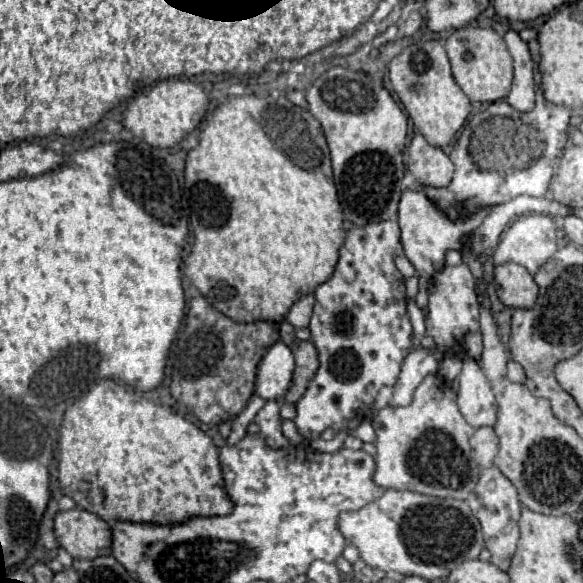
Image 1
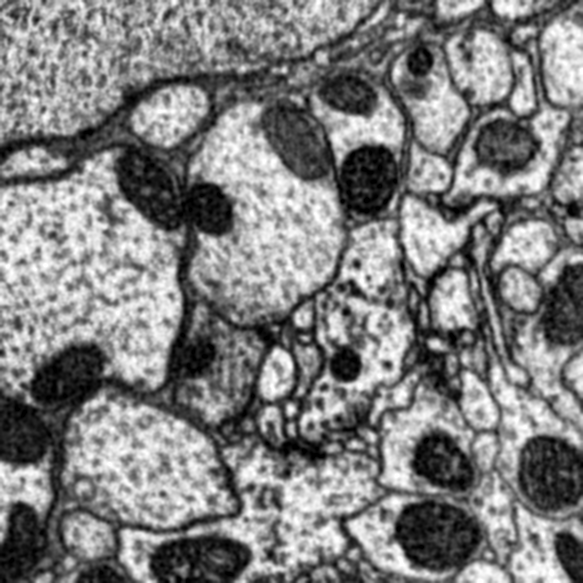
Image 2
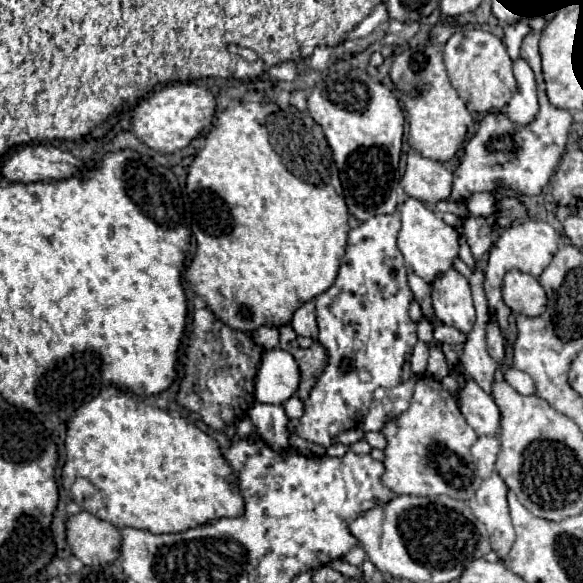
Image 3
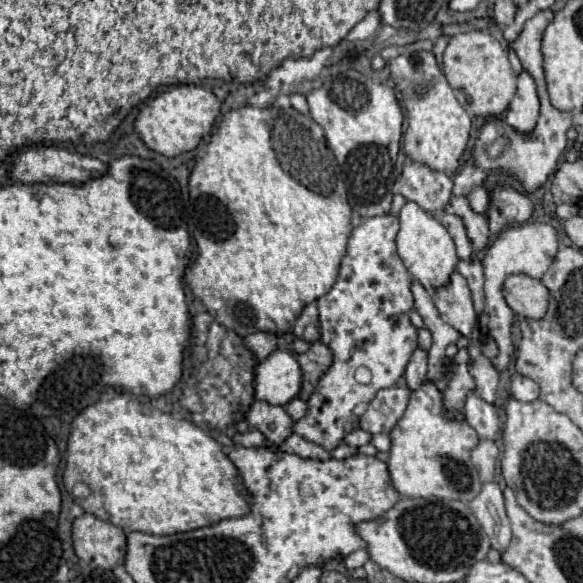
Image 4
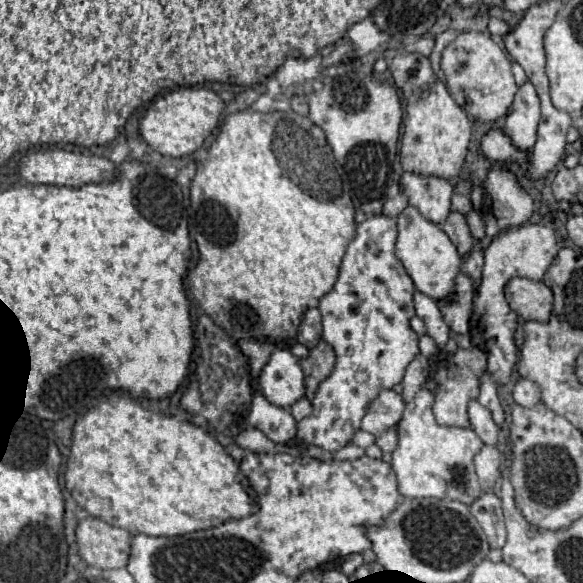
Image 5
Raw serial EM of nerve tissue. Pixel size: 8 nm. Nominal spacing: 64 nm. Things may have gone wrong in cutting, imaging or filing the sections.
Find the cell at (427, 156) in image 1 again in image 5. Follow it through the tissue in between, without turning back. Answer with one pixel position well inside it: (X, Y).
(431, 196)

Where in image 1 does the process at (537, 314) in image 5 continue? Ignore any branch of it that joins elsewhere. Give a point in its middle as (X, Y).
(515, 286)

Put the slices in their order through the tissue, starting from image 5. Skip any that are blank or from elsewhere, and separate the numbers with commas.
5, 4, 3, 2, 1

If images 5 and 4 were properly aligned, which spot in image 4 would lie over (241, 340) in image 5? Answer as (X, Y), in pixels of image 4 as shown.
(241, 340)

